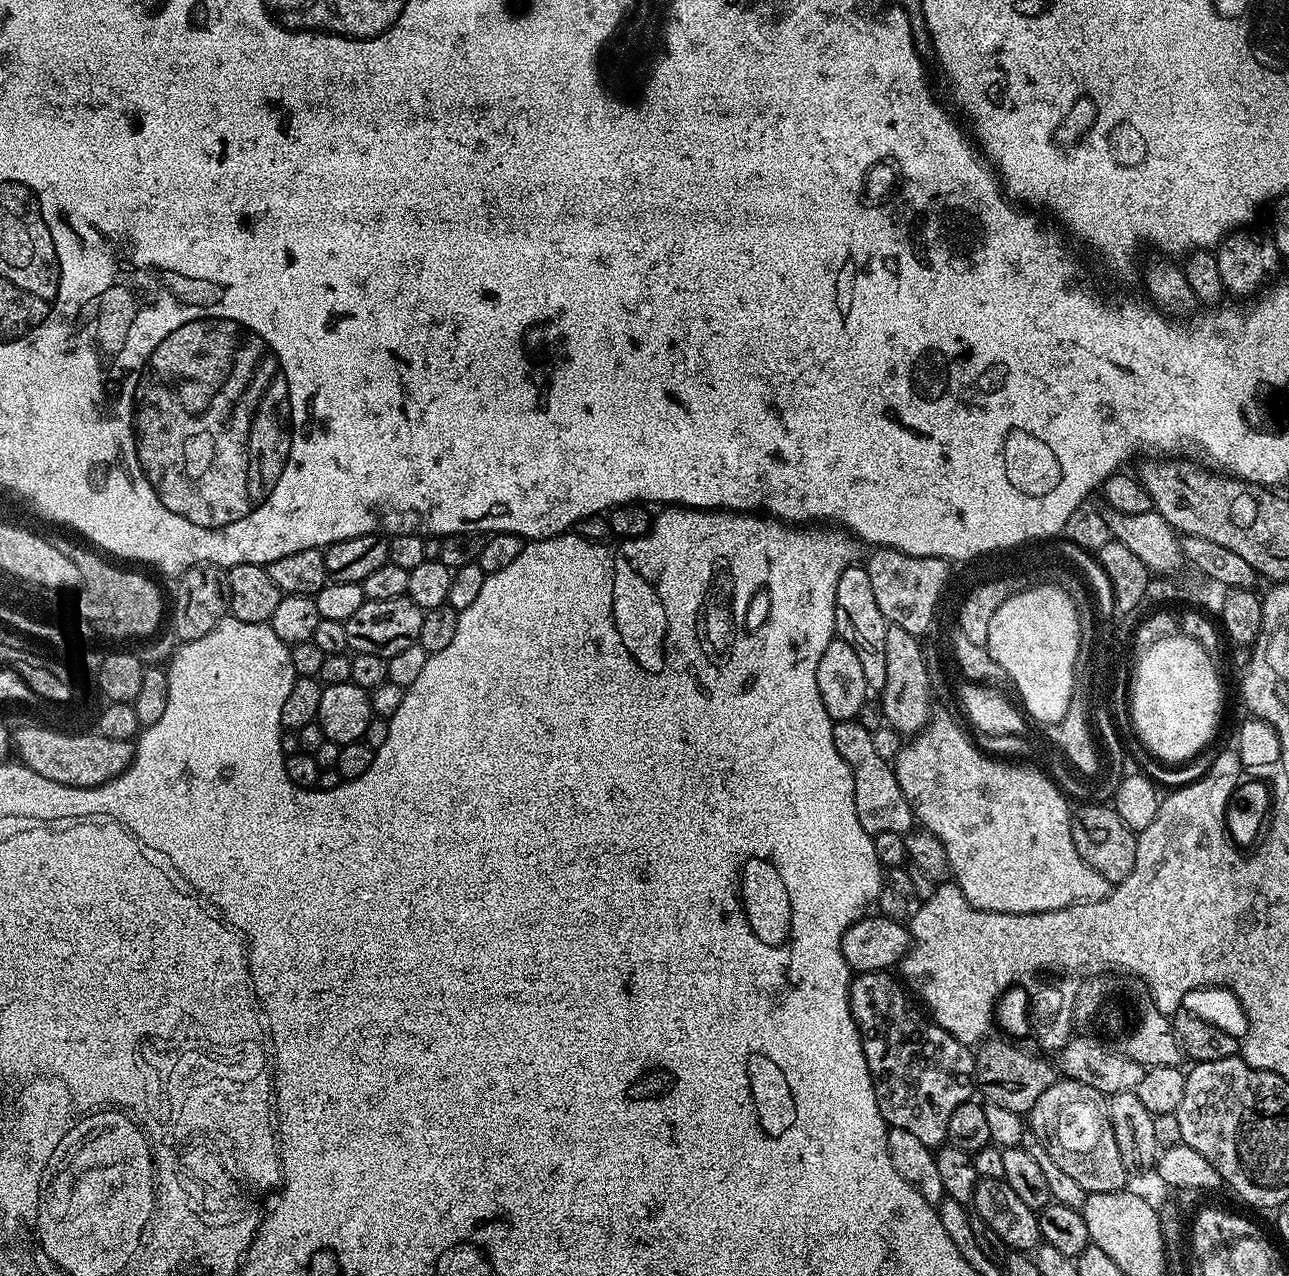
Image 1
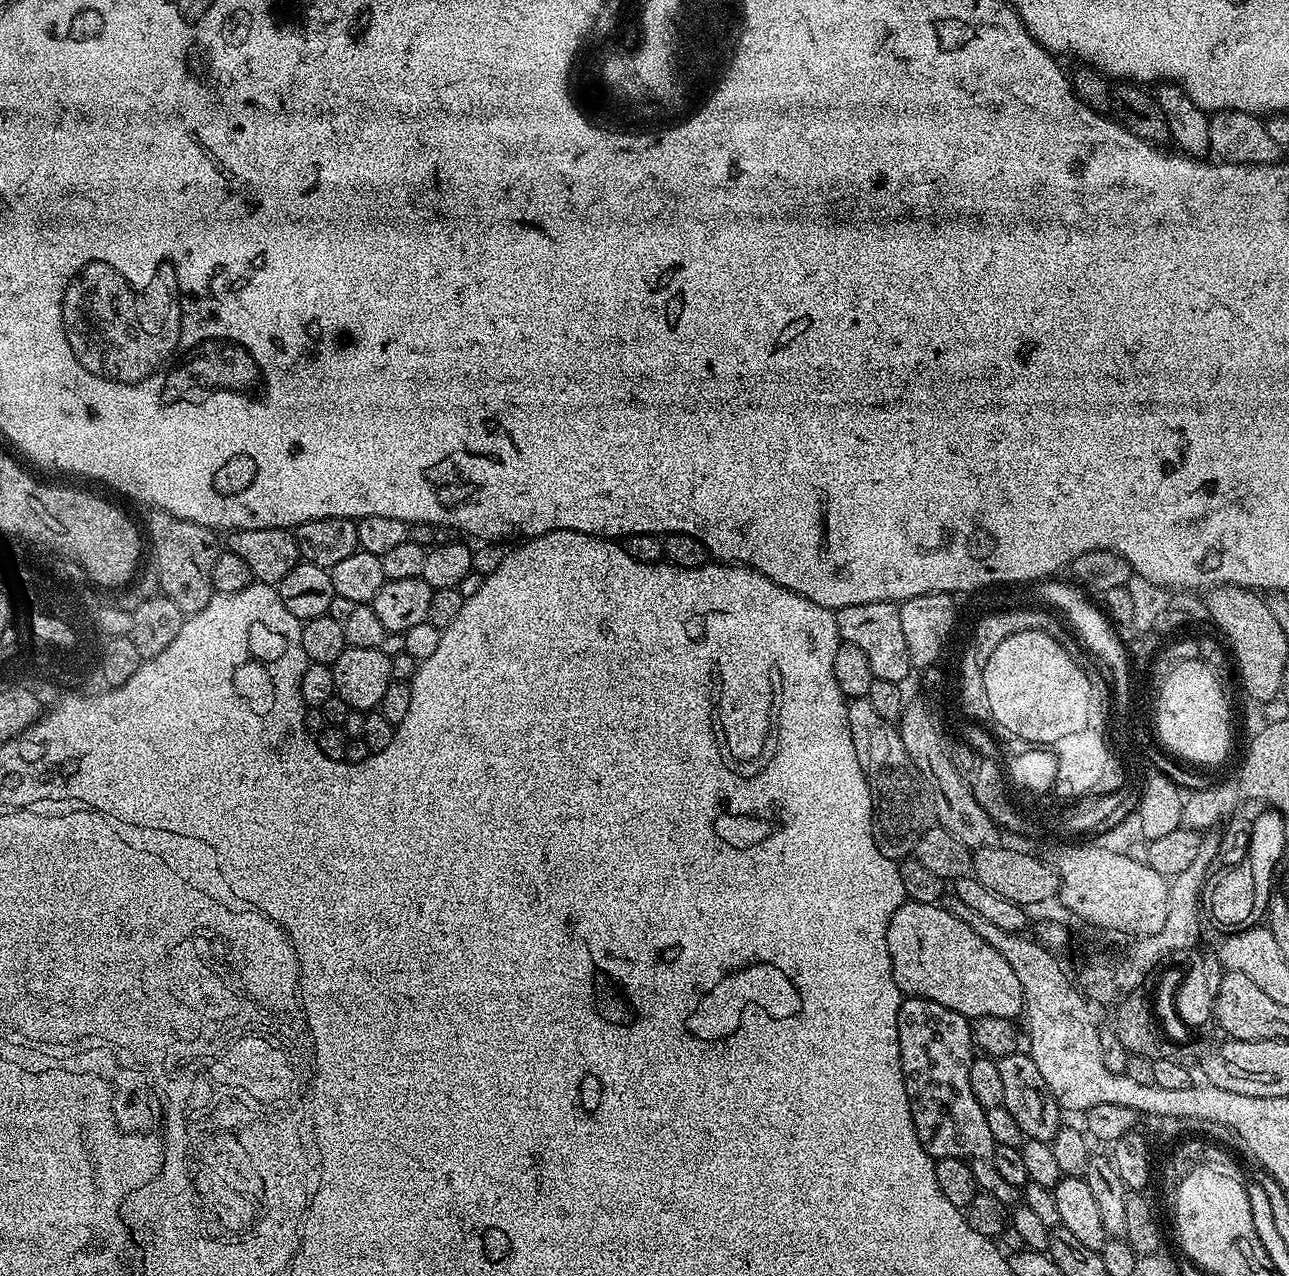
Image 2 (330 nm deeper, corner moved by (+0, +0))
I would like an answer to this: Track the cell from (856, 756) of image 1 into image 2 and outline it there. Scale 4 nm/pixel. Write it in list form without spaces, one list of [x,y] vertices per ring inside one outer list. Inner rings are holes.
[[[856,698],[848,704],[848,725],[854,754],[858,754],[870,790],[874,842],[886,858],[899,862],[911,857],[921,832],[929,827],[930,804],[924,801],[924,792],[916,781],[918,772],[903,745],[900,729],[893,721],[882,718],[867,698]]]

